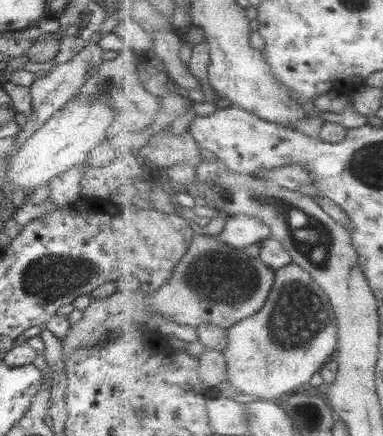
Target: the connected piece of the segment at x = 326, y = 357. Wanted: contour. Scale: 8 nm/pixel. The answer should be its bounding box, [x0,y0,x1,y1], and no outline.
[225,262,341,400]

